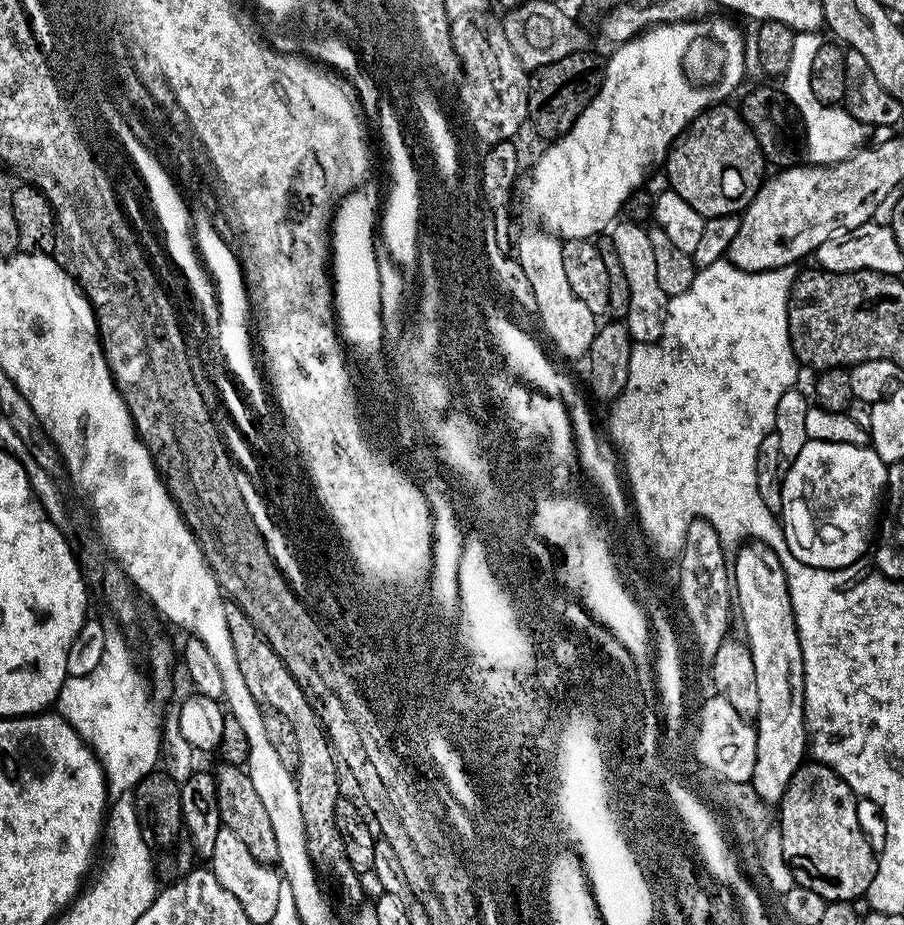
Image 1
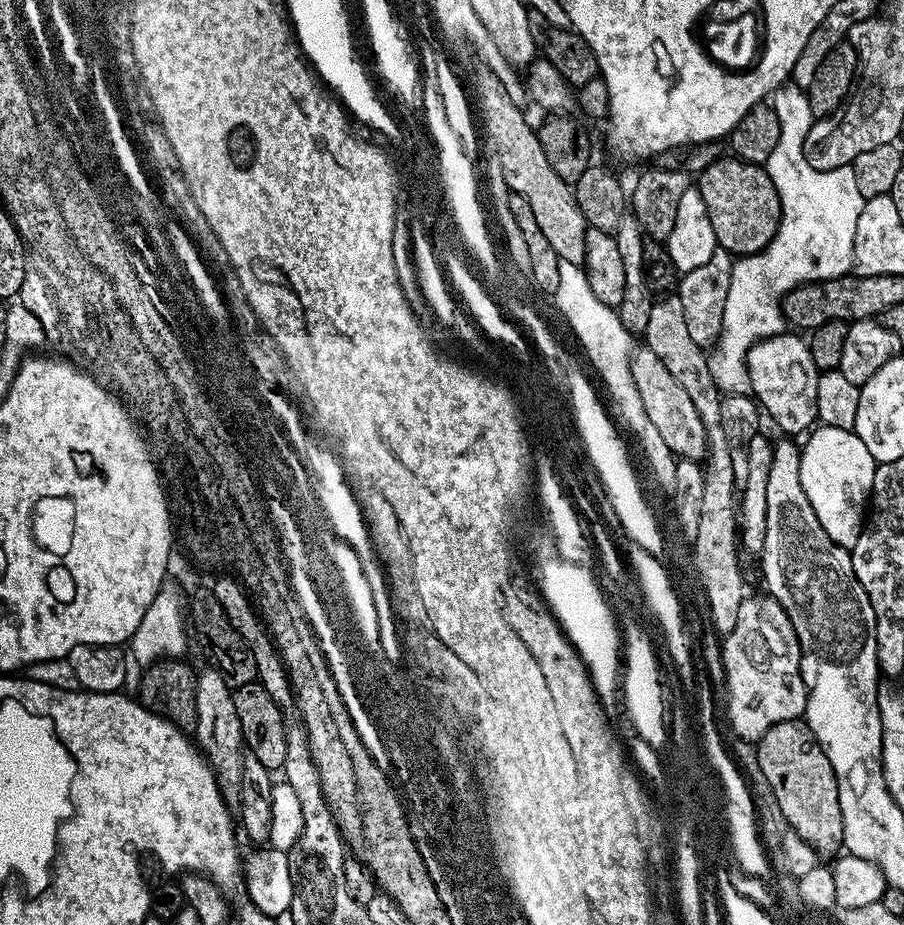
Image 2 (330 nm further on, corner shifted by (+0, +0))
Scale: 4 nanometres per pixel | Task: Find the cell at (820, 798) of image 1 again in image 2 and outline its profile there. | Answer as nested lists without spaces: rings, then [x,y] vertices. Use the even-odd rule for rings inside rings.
[[[803,719],[783,720],[766,730],[755,749],[758,766],[762,766],[762,774],[766,774],[766,782],[770,782],[774,798],[778,798],[778,807],[782,809],[789,829],[810,842],[812,849],[821,857],[835,857],[844,842],[838,782],[834,778],[830,758],[826,758],[808,725]]]

